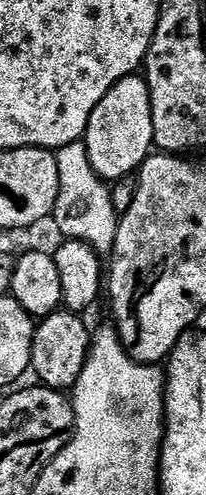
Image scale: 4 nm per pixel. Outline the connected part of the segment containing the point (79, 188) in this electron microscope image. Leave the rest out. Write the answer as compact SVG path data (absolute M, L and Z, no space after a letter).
M84 142L68 143L56 152L59 175L61 177L61 193L57 198L55 220L66 231L69 239L79 239L99 253L112 252L117 242L119 211L113 208L113 199L107 188L101 184L93 163L89 160L89 151Z

